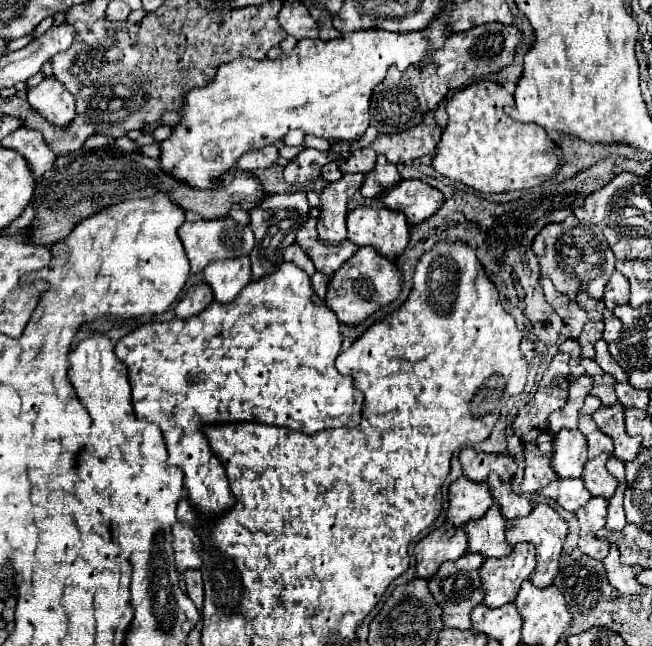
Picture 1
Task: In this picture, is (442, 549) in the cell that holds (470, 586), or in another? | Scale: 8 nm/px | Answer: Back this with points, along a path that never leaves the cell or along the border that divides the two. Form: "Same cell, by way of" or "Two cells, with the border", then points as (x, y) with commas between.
Two cells, with the border (427, 581), (434, 574), (437, 574), (437, 571), (444, 562), (458, 560), (467, 551)

